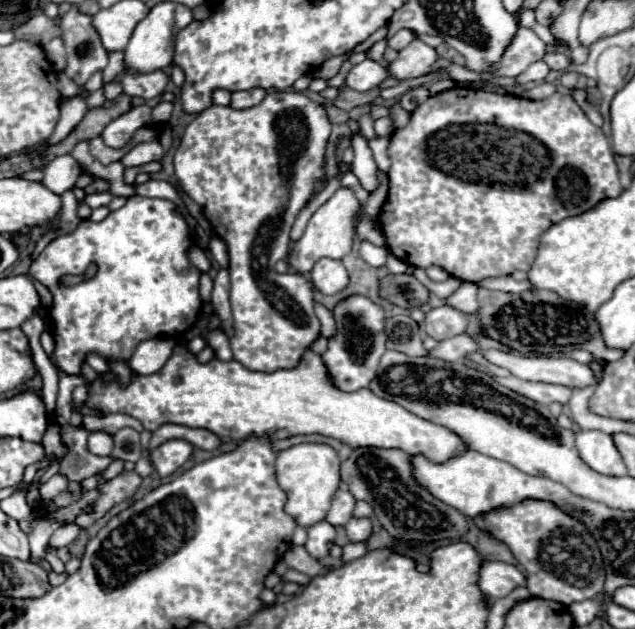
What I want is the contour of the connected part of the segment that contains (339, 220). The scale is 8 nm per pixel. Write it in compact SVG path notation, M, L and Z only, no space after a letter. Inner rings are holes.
M347 186L337 188L337 192L311 216L303 236L291 246L291 252L289 252L289 258L287 258L289 266L295 272L307 274L313 268L313 264L323 256L341 260L345 254L349 254L351 248L353 248L353 238L355 238L357 210L359 210L359 200L357 200L355 192L349 190Z

